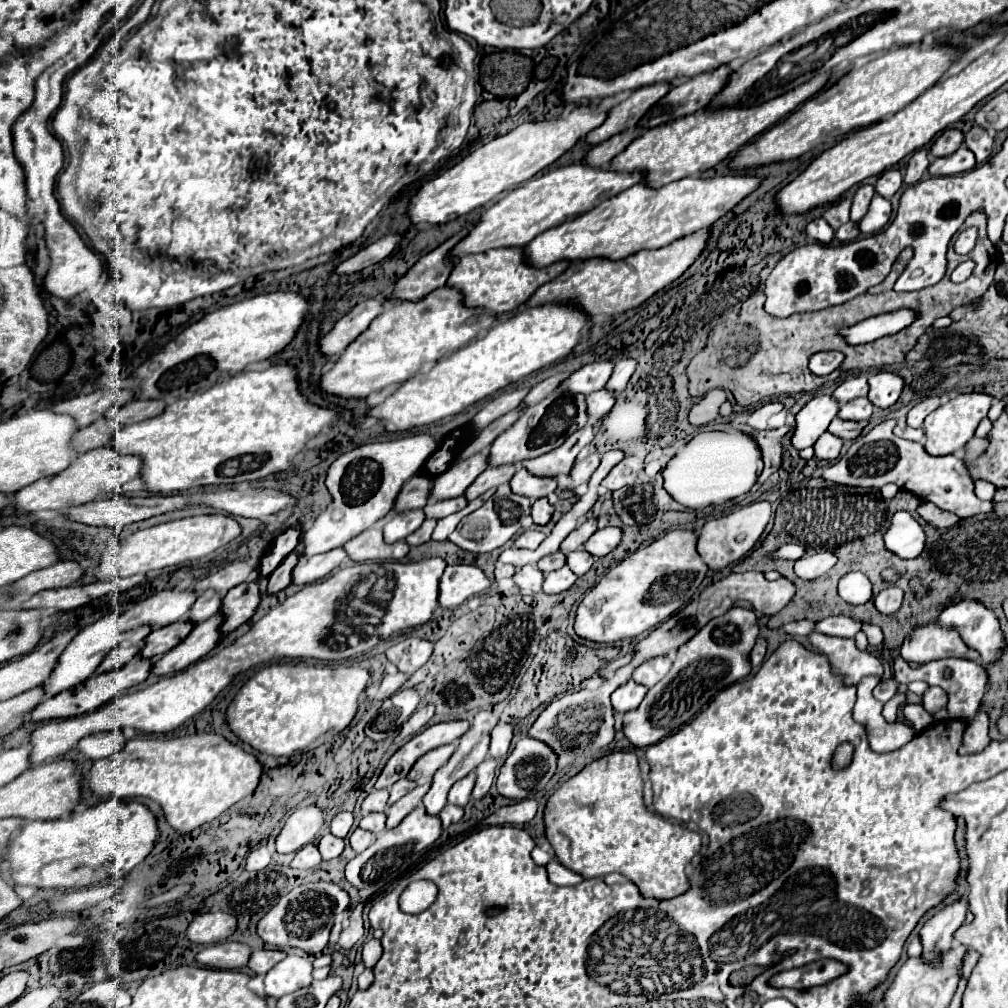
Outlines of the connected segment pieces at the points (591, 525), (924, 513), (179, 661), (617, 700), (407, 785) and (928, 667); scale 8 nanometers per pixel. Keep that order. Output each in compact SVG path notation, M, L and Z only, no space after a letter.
M590 517L584 525L580 525L580 527L576 527L564 541L562 541L562 545L560 545L560 549L562 551L574 551L574 549L578 549L578 547L582 547L586 541L588 541L588 537L596 531L598 527L596 527L596 519L594 517Z
M920 503L920 507L916 509L918 515L928 523L932 525L934 529L944 529L944 527L954 527L960 519L954 517L952 513L946 513L942 509L938 509L934 503Z
M218 613L208 621L198 623L180 645L170 649L170 653L162 655L162 659L156 659L152 675L178 673L188 665L196 663L198 659L206 657L222 639L222 631L220 631L222 621L224 621L224 615Z
M628 681L626 685L622 685L620 689L616 689L612 693L612 705L618 713L628 713L642 703L642 699L646 697L646 691L648 691L646 687L638 685L634 681Z
M400 779L392 789L390 789L390 803L398 801L400 797L404 797L408 791L412 791L416 787L414 781L408 781L408 779Z
M896 657L894 661L894 675L888 679L882 678L881 681L874 687L874 697L882 703L890 701L900 685L906 685L910 681L924 681L928 685L938 685L948 693L948 715L950 719L962 719L966 723L970 723L974 719L974 715L980 709L980 701L984 697L986 691L986 683L988 683L988 675L984 671L984 667L980 663L974 661L966 661L966 659L938 659L938 661L930 661L926 665L920 665L918 669L910 669L910 665L906 661L902 661L900 657Z

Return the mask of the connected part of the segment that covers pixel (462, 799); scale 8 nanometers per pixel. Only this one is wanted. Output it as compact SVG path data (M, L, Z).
M468 773L464 779L456 781L456 785L450 789L448 793L448 803L452 805L460 805L464 807L468 801L470 801L470 793L474 789L474 779L476 779L476 773Z

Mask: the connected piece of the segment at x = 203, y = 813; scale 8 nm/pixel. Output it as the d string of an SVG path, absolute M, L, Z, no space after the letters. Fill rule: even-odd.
M198 733L169 739L152 734L126 741L124 749L108 759L108 771L104 775L94 769L90 789L100 797L152 799L162 807L174 831L188 833L250 795L260 781L260 773L262 765L254 755L228 743L220 735Z

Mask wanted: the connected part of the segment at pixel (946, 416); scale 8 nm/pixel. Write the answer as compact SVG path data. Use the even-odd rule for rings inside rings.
M964 393L964 395L956 395L952 401L938 407L934 413L930 413L926 421L922 423L922 429L926 433L926 443L924 443L926 453L932 457L944 457L944 455L954 455L960 449L964 449L966 443L974 437L978 423L986 417L990 403L992 403L990 395Z

